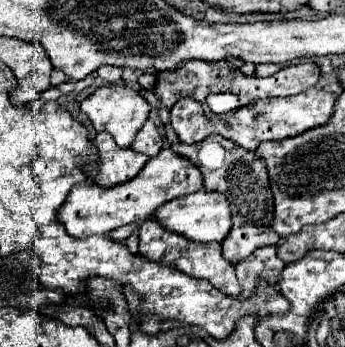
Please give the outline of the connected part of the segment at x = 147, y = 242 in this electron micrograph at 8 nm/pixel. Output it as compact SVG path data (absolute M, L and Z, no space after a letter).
M148 218L140 224L138 230L140 236L140 250L138 254L150 262L158 262L158 264L170 264L172 268L192 276L192 278L200 278L210 282L214 288L218 288L220 292L228 294L228 296L238 296L240 294L240 284L236 280L234 274L234 266L222 256L222 246L218 242L208 242L208 244L200 244L194 240L188 240L186 236L174 234L170 230L166 230L164 226L160 226L158 220Z

